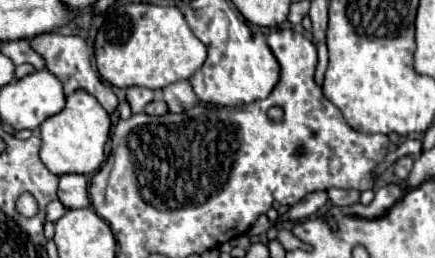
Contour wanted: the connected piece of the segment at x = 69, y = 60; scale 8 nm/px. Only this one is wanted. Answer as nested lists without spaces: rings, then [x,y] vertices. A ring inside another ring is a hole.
[[[41,33],[41,35],[33,37],[33,39],[29,39],[29,45],[31,45],[33,51],[37,51],[43,57],[45,69],[49,73],[53,73],[63,83],[65,95],[73,93],[77,89],[85,89],[87,93],[91,93],[107,109],[107,113],[115,111],[117,97],[115,97],[111,85],[107,85],[97,75],[97,71],[93,71],[93,67],[91,67],[91,51],[89,51],[87,43],[81,37],[77,37],[77,35],[59,35],[59,33]]]

